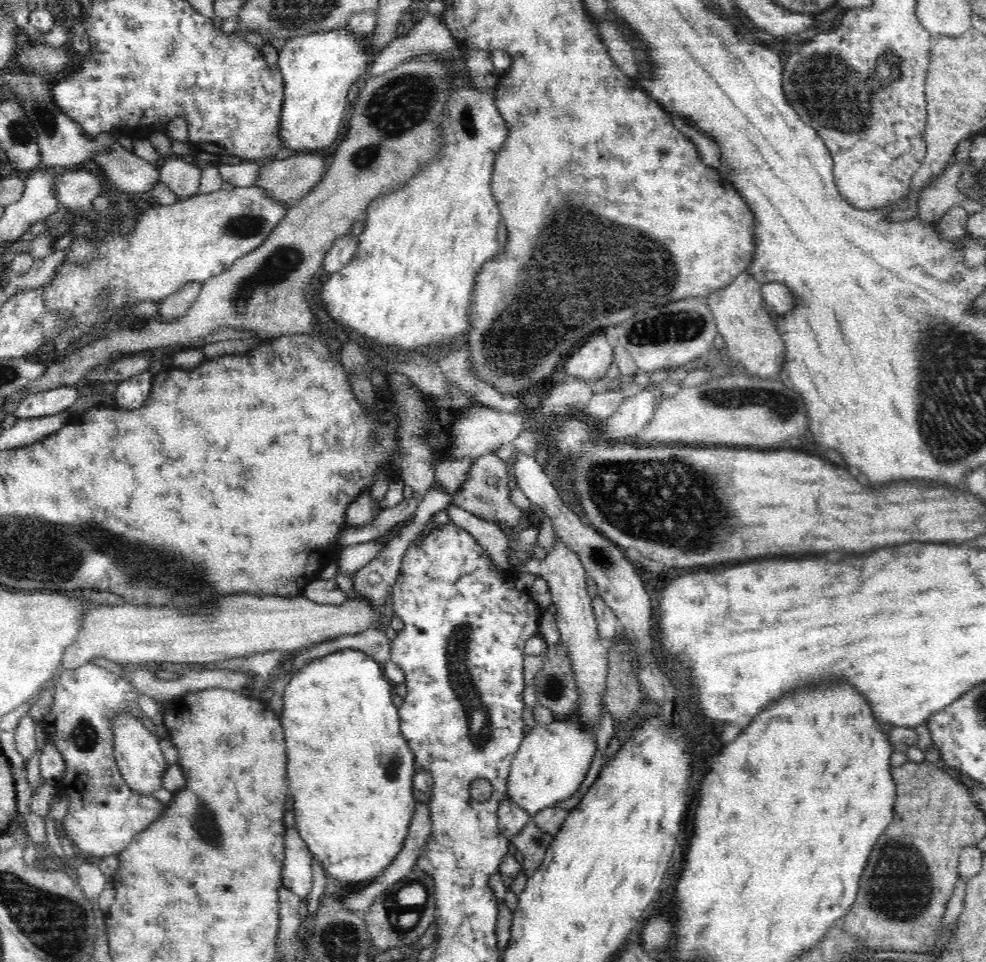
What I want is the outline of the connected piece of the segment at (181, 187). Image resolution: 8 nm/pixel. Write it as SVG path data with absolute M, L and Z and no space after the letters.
M172 155L162 158L159 165L162 182L179 198L188 199L200 192L201 165L194 159Z

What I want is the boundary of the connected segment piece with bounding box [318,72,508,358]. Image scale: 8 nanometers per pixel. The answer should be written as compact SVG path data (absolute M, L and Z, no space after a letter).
M456 74L454 84L452 84L452 94L449 100L449 119L443 124L443 157L434 161L429 167L426 167L419 175L416 175L405 187L399 191L394 191L383 197L376 197L367 206L364 212L364 224L362 232L359 234L358 248L356 255L342 270L331 274L328 280L322 284L322 289L318 295L320 298L320 306L324 308L324 319L334 321L344 329L348 334L357 334L364 336L366 340L378 344L382 348L386 348L390 352L404 352L412 356L435 356L449 354L451 347L458 338L462 338L464 334L468 334L474 328L474 319L472 319L472 302L474 302L474 289L476 289L477 276L483 269L484 264L494 260L496 254L501 252L498 250L498 226L502 215L498 208L496 199L492 192L492 175L495 167L495 160L508 136L508 127L502 115L498 113L496 105L494 105L494 94L496 87L487 93L482 93L470 83L466 82L466 78L460 74Z

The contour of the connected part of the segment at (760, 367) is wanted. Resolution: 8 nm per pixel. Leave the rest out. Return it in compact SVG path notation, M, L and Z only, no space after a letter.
M748 270L740 273L730 286L703 299L714 313L719 335L725 340L724 351L736 367L745 367L752 376L760 379L777 378L786 363L788 351L784 347L777 322L762 307L763 285Z

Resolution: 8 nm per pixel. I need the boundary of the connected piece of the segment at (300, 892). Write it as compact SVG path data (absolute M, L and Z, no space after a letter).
M288 827L285 833L285 860L282 871L283 885L307 903L312 890L312 858L299 831Z

